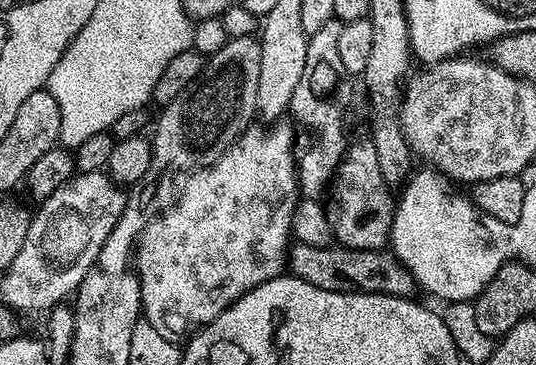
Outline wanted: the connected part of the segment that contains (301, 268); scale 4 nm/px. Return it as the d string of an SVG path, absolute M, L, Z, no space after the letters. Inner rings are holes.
M297 242L290 245L287 251L287 270L290 275L307 284L315 284L315 288L323 288L327 292L343 292L345 294L386 294L396 298L410 297L415 290L413 274L408 268L388 253L379 250L360 250L330 244L323 247L311 247Z

